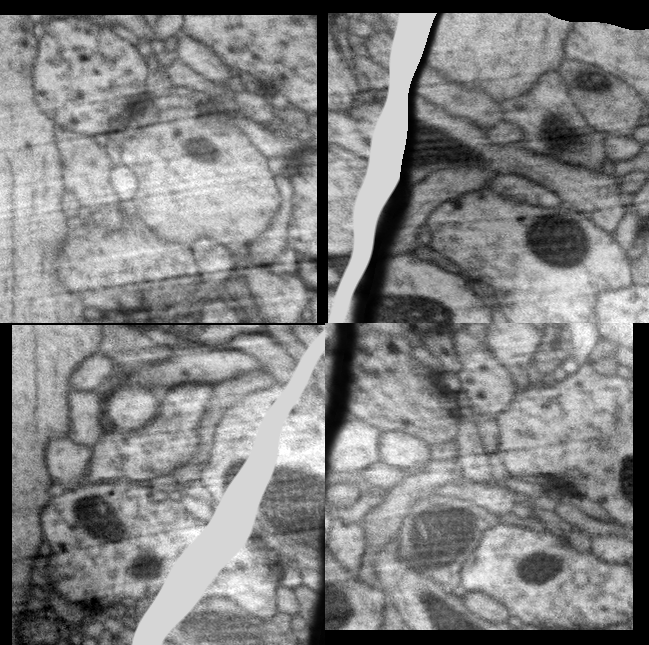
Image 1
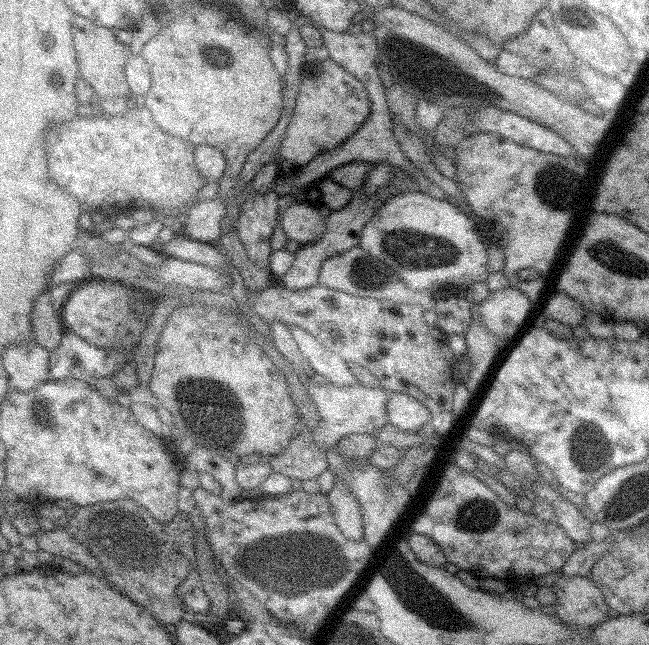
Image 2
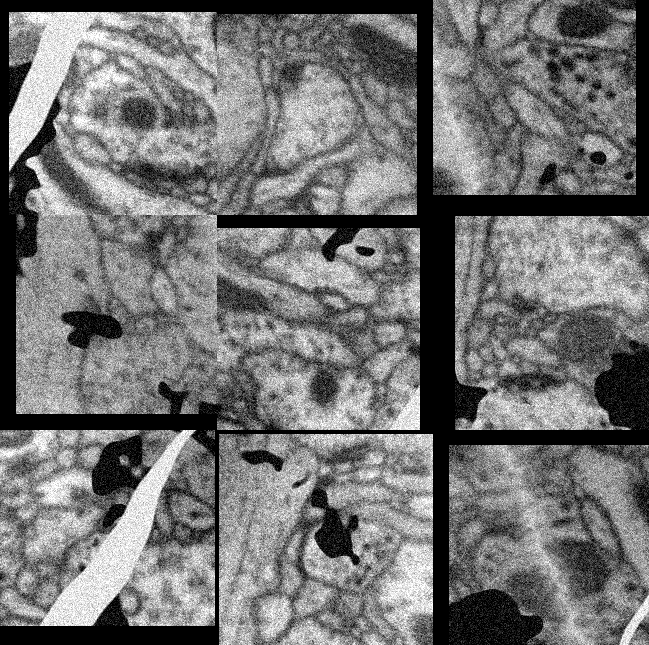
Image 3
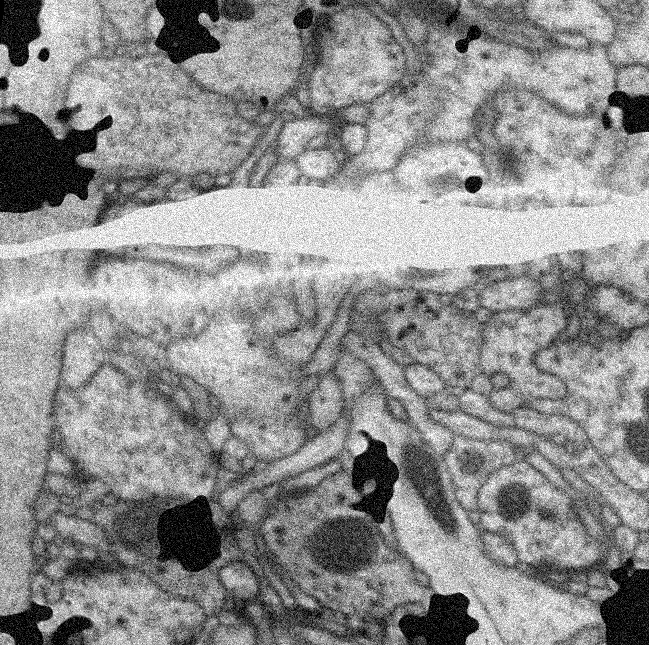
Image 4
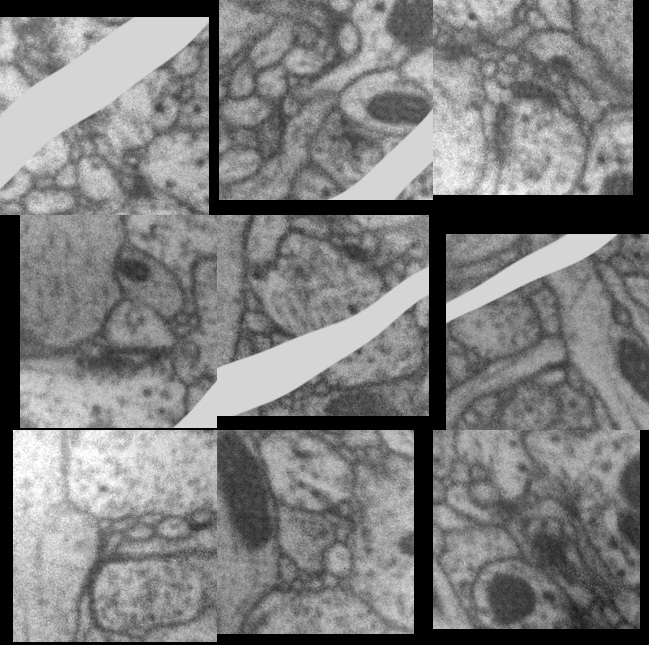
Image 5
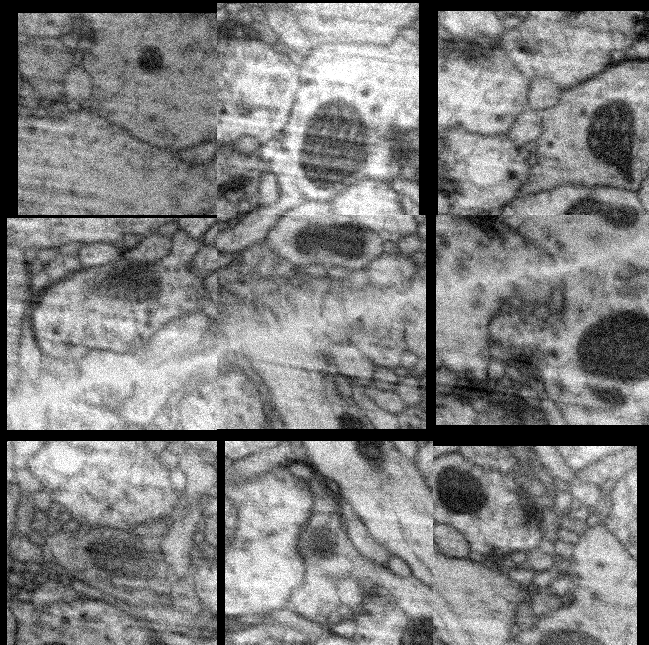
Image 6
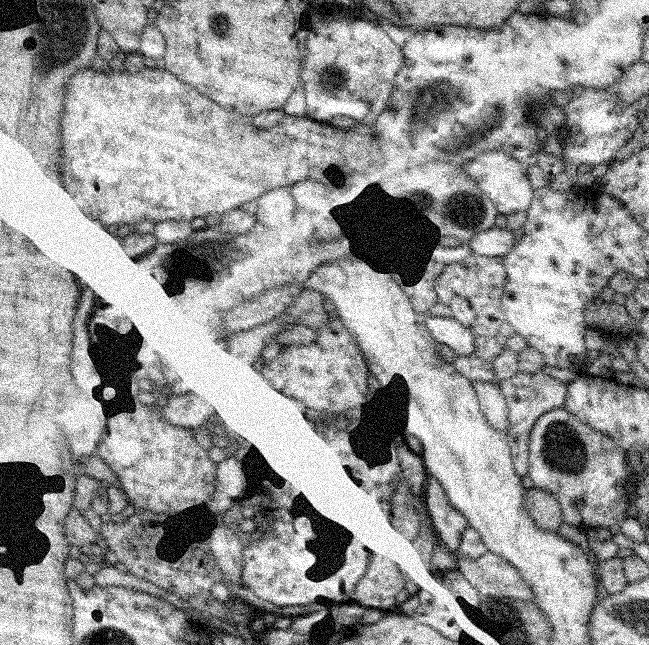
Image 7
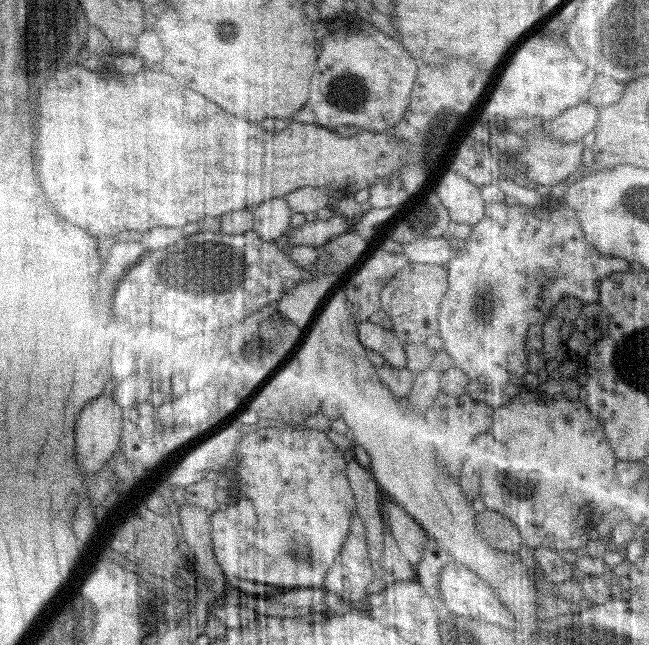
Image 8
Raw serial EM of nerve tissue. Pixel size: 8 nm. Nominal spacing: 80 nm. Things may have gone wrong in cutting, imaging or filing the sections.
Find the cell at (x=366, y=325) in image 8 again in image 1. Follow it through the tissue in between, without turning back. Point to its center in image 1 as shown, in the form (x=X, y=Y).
(x=403, y=451)

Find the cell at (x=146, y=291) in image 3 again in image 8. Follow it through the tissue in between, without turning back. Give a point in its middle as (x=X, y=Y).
(x=119, y=20)

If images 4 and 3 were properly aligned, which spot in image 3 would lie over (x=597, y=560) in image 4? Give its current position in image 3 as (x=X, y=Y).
(x=195, y=164)

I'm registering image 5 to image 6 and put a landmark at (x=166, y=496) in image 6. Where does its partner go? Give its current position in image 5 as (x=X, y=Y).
(x=412, y=357)

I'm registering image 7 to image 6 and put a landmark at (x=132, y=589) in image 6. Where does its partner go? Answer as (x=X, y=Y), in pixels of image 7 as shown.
(x=184, y=579)

